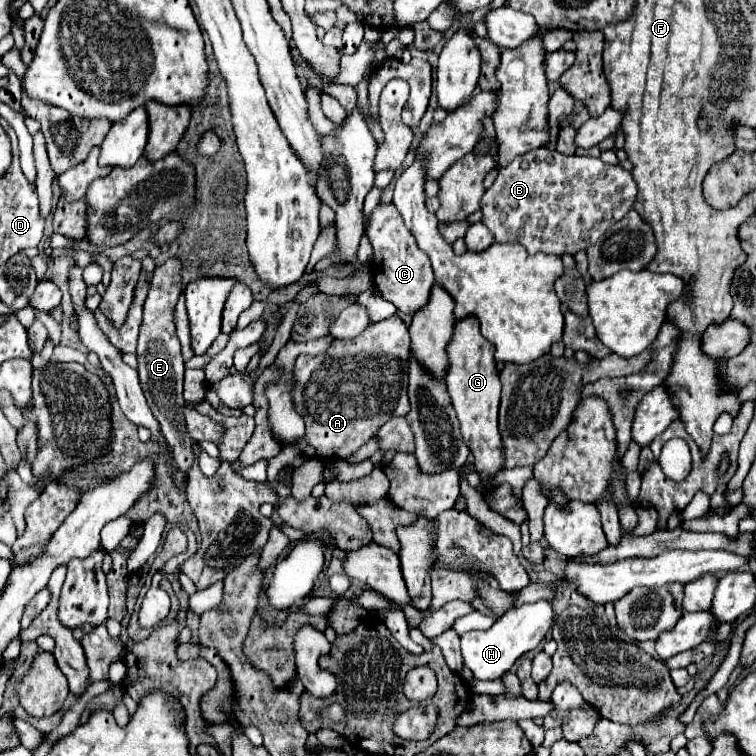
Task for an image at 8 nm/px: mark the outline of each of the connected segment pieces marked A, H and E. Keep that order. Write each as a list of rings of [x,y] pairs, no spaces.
[[[398,315],[366,327],[354,339],[338,339],[338,341],[332,341],[332,345],[324,353],[320,353],[320,355],[314,355],[314,357],[300,355],[296,359],[296,367],[294,367],[294,375],[298,377],[298,385],[294,387],[294,401],[296,401],[296,409],[302,413],[302,417],[306,421],[306,437],[302,437],[302,441],[298,441],[298,445],[296,445],[304,453],[304,457],[308,457],[308,459],[344,459],[350,453],[354,453],[356,449],[360,449],[366,441],[370,441],[374,437],[374,433],[390,417],[406,417],[408,411],[410,411],[410,403],[408,403],[408,361],[410,361],[410,335],[408,335],[406,323]]]
[[[538,601],[532,605],[522,605],[522,609],[514,609],[514,613],[506,613],[506,617],[500,617],[486,631],[464,633],[462,635],[464,667],[468,667],[476,679],[482,679],[482,681],[500,679],[504,673],[508,673],[514,667],[514,663],[524,653],[538,647],[538,643],[544,639],[544,635],[552,627],[552,617],[554,617],[552,605],[548,601]]]
[[[166,261],[166,265],[162,265],[154,271],[152,287],[150,287],[148,297],[144,301],[144,313],[142,313],[144,319],[140,325],[140,337],[138,337],[138,349],[136,349],[136,357],[138,357],[136,371],[138,371],[142,391],[146,395],[146,403],[150,407],[152,415],[156,417],[156,421],[160,423],[160,429],[162,429],[166,443],[174,451],[174,459],[178,463],[178,469],[188,473],[188,469],[194,461],[194,455],[192,455],[194,441],[190,441],[190,435],[186,433],[184,417],[182,417],[184,359],[182,359],[180,341],[176,337],[176,327],[174,327],[174,307],[176,307],[176,301],[182,293],[180,269],[182,269],[182,265],[178,265],[178,261]]]

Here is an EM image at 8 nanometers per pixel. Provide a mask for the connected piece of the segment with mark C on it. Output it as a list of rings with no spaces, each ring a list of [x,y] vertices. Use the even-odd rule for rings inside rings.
[[[392,203],[378,205],[376,209],[384,209],[384,211],[374,215],[372,219],[368,217],[366,221],[366,235],[370,237],[370,243],[374,247],[374,257],[370,265],[374,283],[380,295],[386,301],[394,303],[400,313],[414,315],[428,303],[430,291],[434,287],[434,273],[432,273],[430,259],[426,257],[426,253],[422,253],[422,249],[418,249],[414,235],[406,229],[402,215]]]

